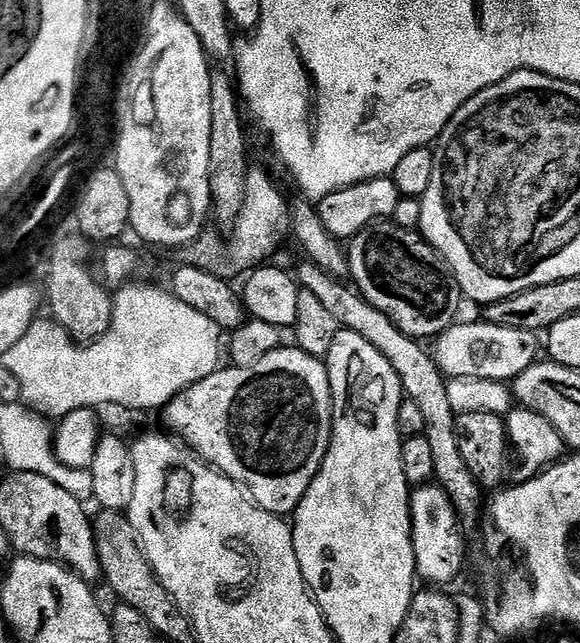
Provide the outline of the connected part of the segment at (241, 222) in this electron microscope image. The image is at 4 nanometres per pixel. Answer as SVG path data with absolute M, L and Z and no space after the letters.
M249 171L244 182L244 199L240 202L240 213L230 225L232 237L228 240L228 249L220 245L216 236L201 235L195 244L187 249L189 265L205 268L215 276L232 278L243 277L249 270L255 270L265 263L264 260L276 248L276 235L280 232L280 223L286 220L286 204L280 197L278 189L272 185L272 180L264 172Z

